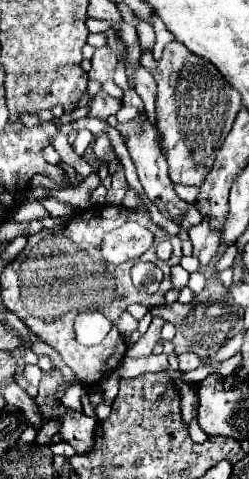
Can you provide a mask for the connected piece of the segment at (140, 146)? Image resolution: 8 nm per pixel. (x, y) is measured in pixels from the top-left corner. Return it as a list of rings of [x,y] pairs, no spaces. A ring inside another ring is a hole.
[[[138,111],[138,115],[126,123],[118,123],[116,129],[120,131],[120,135],[124,135],[124,145],[136,165],[136,171],[138,171],[138,177],[140,177],[140,183],[148,195],[148,199],[152,201],[152,205],[156,205],[166,217],[170,217],[172,221],[178,221],[184,229],[190,229],[194,225],[198,225],[202,221],[202,213],[198,213],[198,209],[182,199],[178,199],[178,195],[174,193],[174,185],[168,177],[168,163],[166,159],[162,157],[160,153],[160,147],[158,147],[158,129],[156,125],[148,119],[148,115],[144,111]]]

